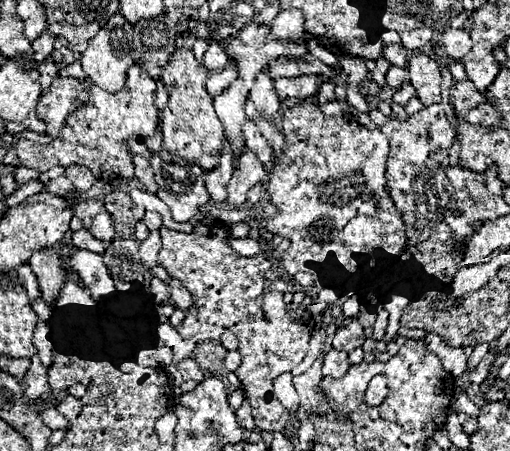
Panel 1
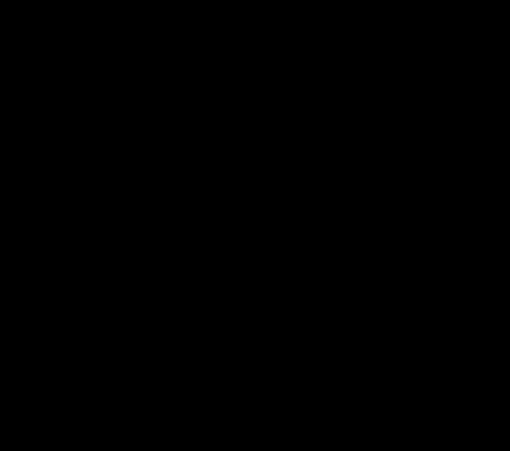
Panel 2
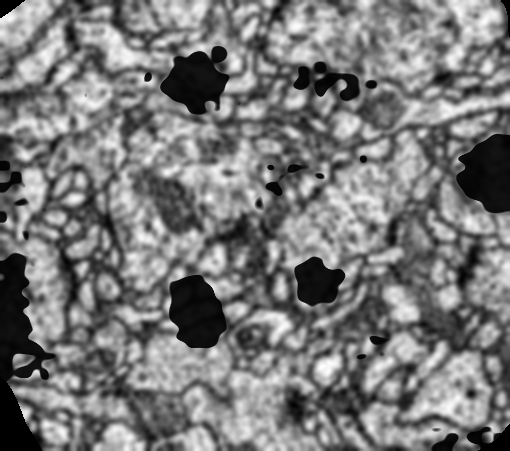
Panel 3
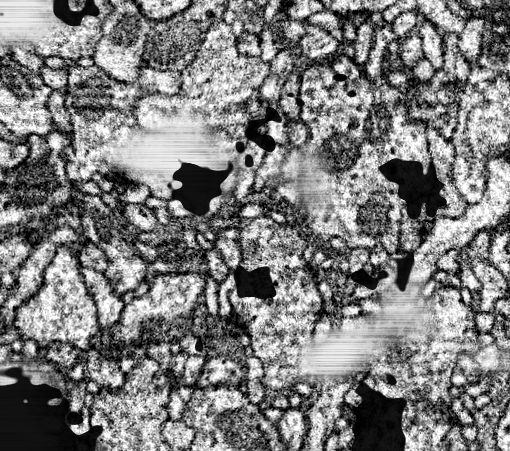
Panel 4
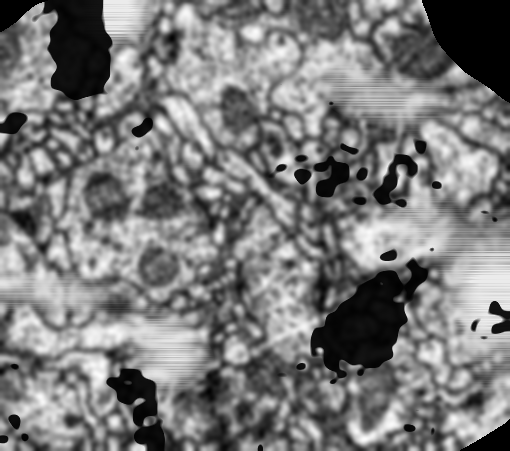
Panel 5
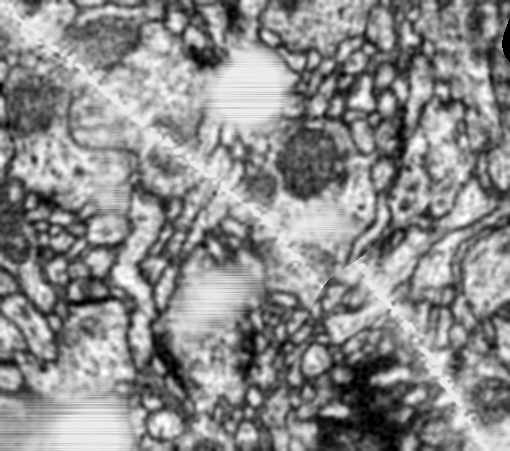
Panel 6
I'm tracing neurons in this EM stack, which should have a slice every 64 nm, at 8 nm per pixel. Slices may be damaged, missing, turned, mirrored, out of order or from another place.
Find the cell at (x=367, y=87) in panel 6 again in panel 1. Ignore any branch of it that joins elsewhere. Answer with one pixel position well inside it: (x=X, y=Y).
(x=408, y=92)

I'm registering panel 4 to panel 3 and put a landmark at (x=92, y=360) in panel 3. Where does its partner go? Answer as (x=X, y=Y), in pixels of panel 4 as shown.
(x=258, y=6)

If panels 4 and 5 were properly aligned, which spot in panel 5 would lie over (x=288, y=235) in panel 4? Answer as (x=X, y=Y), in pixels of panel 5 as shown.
(x=239, y=240)

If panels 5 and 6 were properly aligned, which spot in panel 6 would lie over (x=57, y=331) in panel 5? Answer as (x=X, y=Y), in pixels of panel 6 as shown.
(x=455, y=210)

